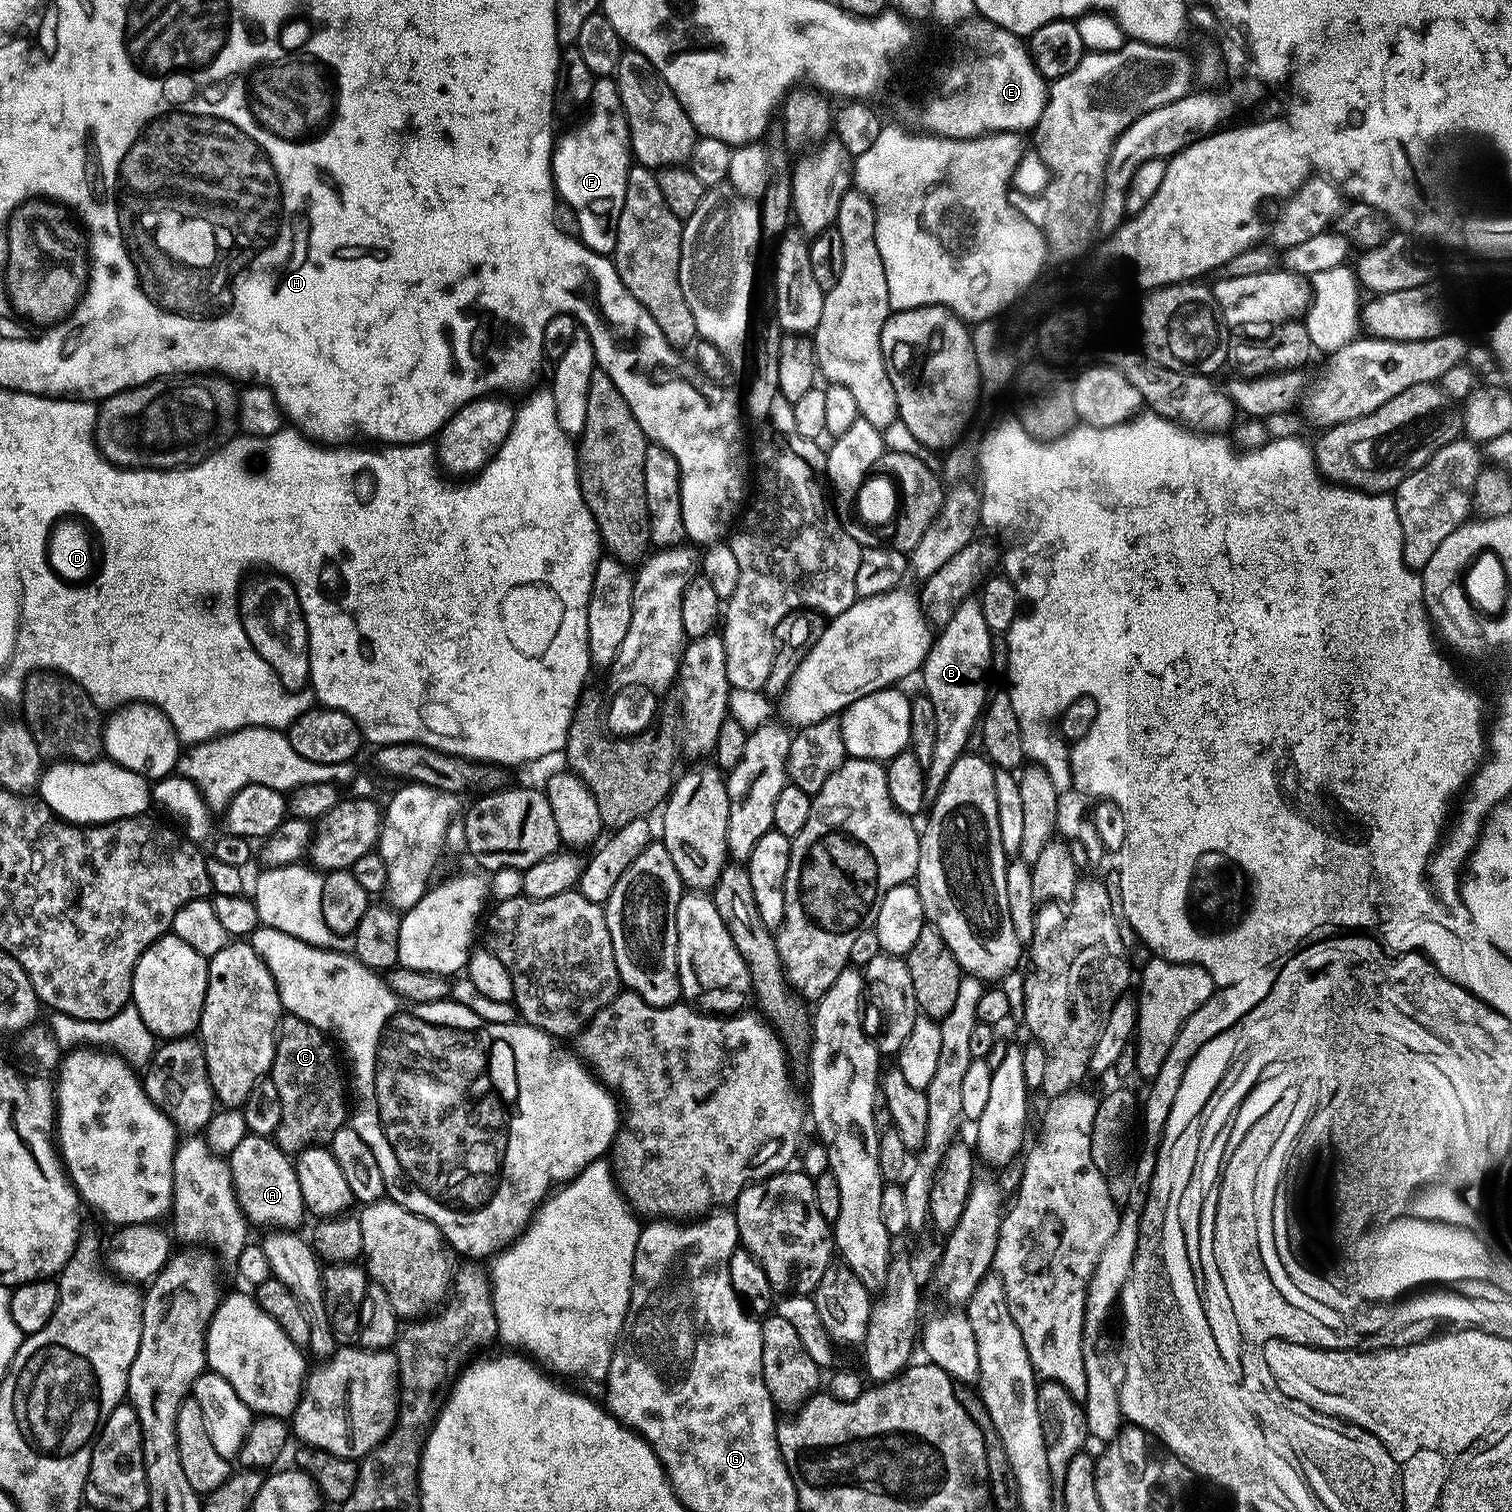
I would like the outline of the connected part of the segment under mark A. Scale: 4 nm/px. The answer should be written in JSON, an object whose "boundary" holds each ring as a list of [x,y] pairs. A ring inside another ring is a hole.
{"boundary":[[[246,1135],[242,1138],[242,1142],[238,1142],[238,1146],[234,1146],[227,1161],[232,1170],[240,1208],[253,1225],[268,1224],[264,1226],[273,1226],[278,1230],[296,1230],[301,1227],[299,1224],[303,1222],[304,1216],[306,1217],[306,1209],[302,1202],[302,1190],[298,1190],[298,1174],[289,1153],[281,1150],[276,1145],[275,1139],[267,1136]]]}

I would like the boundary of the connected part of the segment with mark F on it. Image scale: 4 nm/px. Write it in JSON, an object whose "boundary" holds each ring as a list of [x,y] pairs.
{"boundary":[[[597,78],[594,82],[594,90],[590,94],[586,105],[586,113],[588,117],[585,118],[584,124],[577,126],[573,132],[568,132],[564,137],[555,141],[552,150],[552,180],[556,183],[557,197],[563,203],[569,204],[574,210],[574,214],[578,218],[578,230],[580,231],[579,239],[583,240],[585,246],[590,250],[601,254],[612,254],[616,251],[616,239],[618,238],[618,214],[622,214],[622,202],[626,198],[626,174],[633,166],[634,157],[632,154],[632,143],[630,142],[630,130],[628,129],[628,119],[626,118],[626,110],[622,106],[622,98],[618,94],[618,86],[615,79],[612,78]]]}

